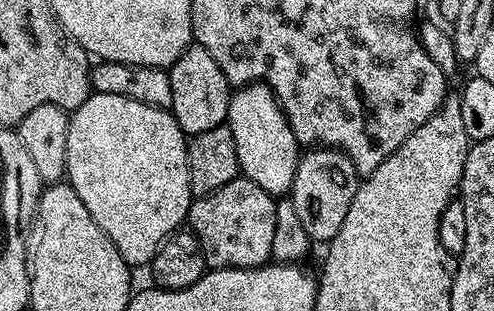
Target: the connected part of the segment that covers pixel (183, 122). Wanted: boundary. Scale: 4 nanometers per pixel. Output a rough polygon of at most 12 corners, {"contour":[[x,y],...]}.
{"contour":[[204,47],[171,64],[184,135],[226,124],[233,88]]}

